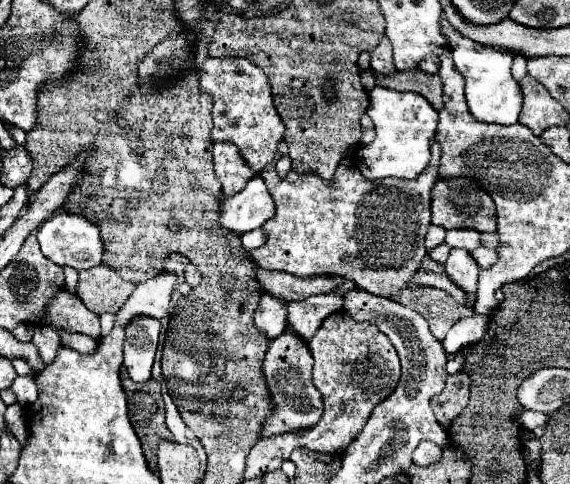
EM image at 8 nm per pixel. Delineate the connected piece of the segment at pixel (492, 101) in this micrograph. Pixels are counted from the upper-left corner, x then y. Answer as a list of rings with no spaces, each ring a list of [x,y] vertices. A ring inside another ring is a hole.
[[[443,18],[445,36],[451,42],[451,54],[455,60],[457,72],[465,78],[465,94],[467,106],[471,114],[479,122],[495,122],[495,124],[515,124],[523,106],[523,92],[519,82],[511,76],[511,60],[516,55],[523,54],[519,50],[501,50],[493,46],[481,46],[471,38],[461,36],[453,26]]]

